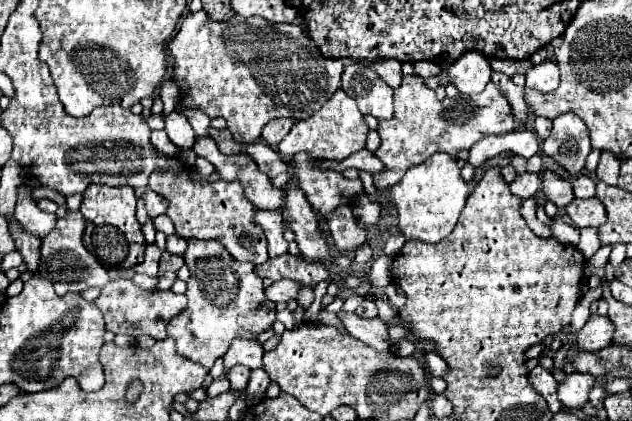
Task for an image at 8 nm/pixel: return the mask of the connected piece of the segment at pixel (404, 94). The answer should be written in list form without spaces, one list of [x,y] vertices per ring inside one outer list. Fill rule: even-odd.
[[[406,75],[402,85],[394,91],[394,109],[394,117],[390,121],[380,121],[378,127],[382,145],[374,155],[388,167],[386,171],[374,175],[376,189],[380,191],[396,185],[408,167],[424,163],[436,151],[444,151],[456,157],[460,149],[470,149],[488,135],[502,135],[520,129],[520,123],[516,123],[512,115],[510,103],[492,83],[488,83],[486,89],[474,95],[470,101],[438,101],[436,93],[424,85],[422,77]]]

